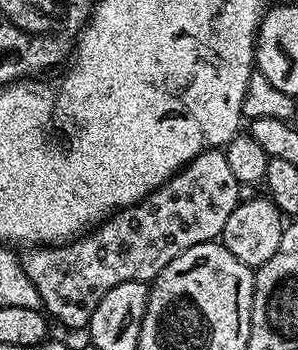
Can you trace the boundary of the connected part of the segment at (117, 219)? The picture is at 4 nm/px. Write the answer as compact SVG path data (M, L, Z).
M222 150L203 151L191 163L171 176L168 183L163 183L152 195L147 195L140 203L122 208L103 220L94 229L88 230L62 245L40 245L30 248L22 256L21 262L29 281L37 285L37 293L41 293L42 308L52 320L64 323L67 327L86 328L93 317L93 309L101 305L101 297L113 289L113 285L121 285L125 281L137 281L150 284L173 261L173 257L181 257L185 249L193 249L193 245L201 245L218 240L225 229L225 221L229 221L229 213L241 201L241 185L233 172L229 170L229 161Z

